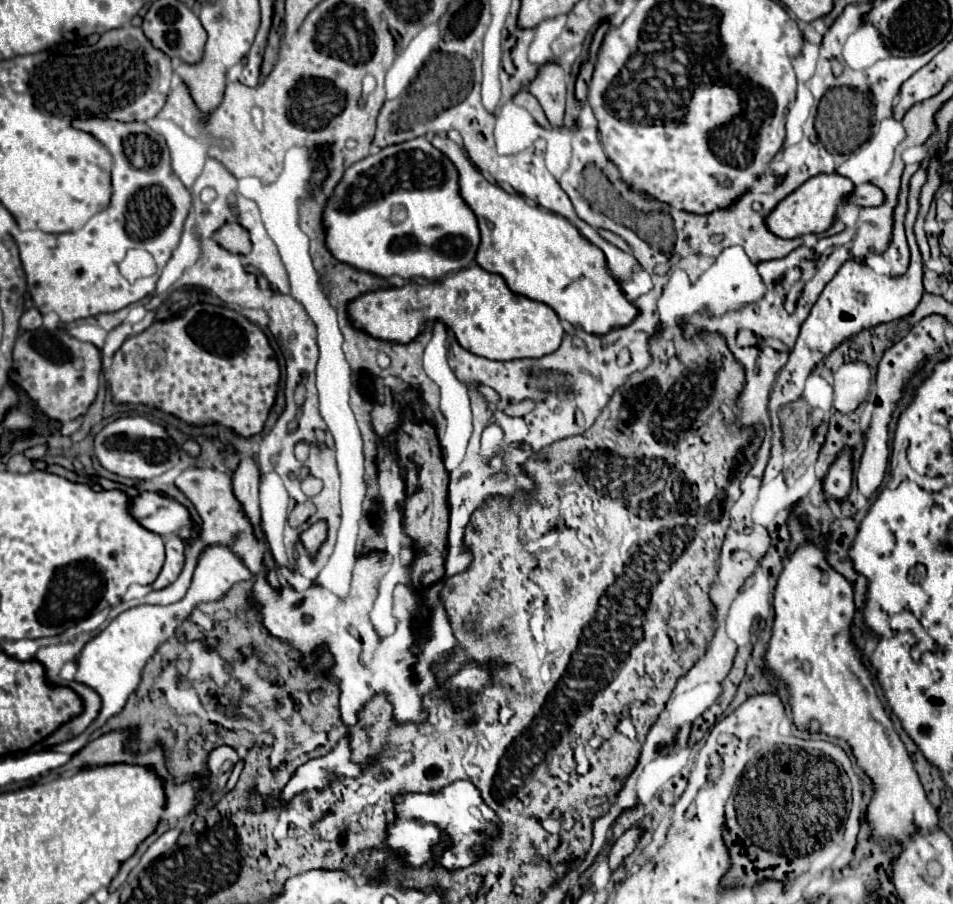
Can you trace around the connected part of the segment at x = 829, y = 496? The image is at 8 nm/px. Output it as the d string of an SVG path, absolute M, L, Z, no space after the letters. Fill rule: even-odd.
M844 448L830 464L826 476L822 478L822 492L828 502L840 504L848 498L852 488L852 462L852 448Z

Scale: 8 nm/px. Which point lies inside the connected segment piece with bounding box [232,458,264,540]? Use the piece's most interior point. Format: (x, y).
(246, 479)

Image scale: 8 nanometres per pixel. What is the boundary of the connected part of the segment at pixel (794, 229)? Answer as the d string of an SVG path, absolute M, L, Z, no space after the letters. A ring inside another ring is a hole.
M818 174L804 182L796 192L792 192L788 198L784 198L774 212L766 218L766 226L772 234L780 238L800 238L804 234L820 234L828 230L834 224L836 210L844 204L844 200L852 194L854 182L840 174Z

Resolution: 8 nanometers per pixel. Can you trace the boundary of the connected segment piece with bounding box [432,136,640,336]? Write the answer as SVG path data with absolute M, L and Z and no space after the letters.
M436 136L436 138L432 138L432 144L440 152L444 152L454 162L454 166L460 172L462 196L470 204L470 208L476 212L478 224L480 224L480 232L482 232L482 242L480 242L480 248L478 248L476 262L484 270L500 274L514 294L522 294L526 298L532 298L532 300L548 304L562 320L568 320L570 324L574 324L574 326L578 326L584 332L594 334L594 336L604 336L612 328L626 328L628 324L632 324L632 320L636 320L640 310L624 296L620 280L614 278L608 272L604 252L598 246L594 246L592 242L588 242L566 218L562 218L558 214L544 212L538 206L530 206L524 200L524 196L508 194L500 186L490 184L478 172L478 168L466 158L462 148L456 146L448 136L444 136L444 138Z

